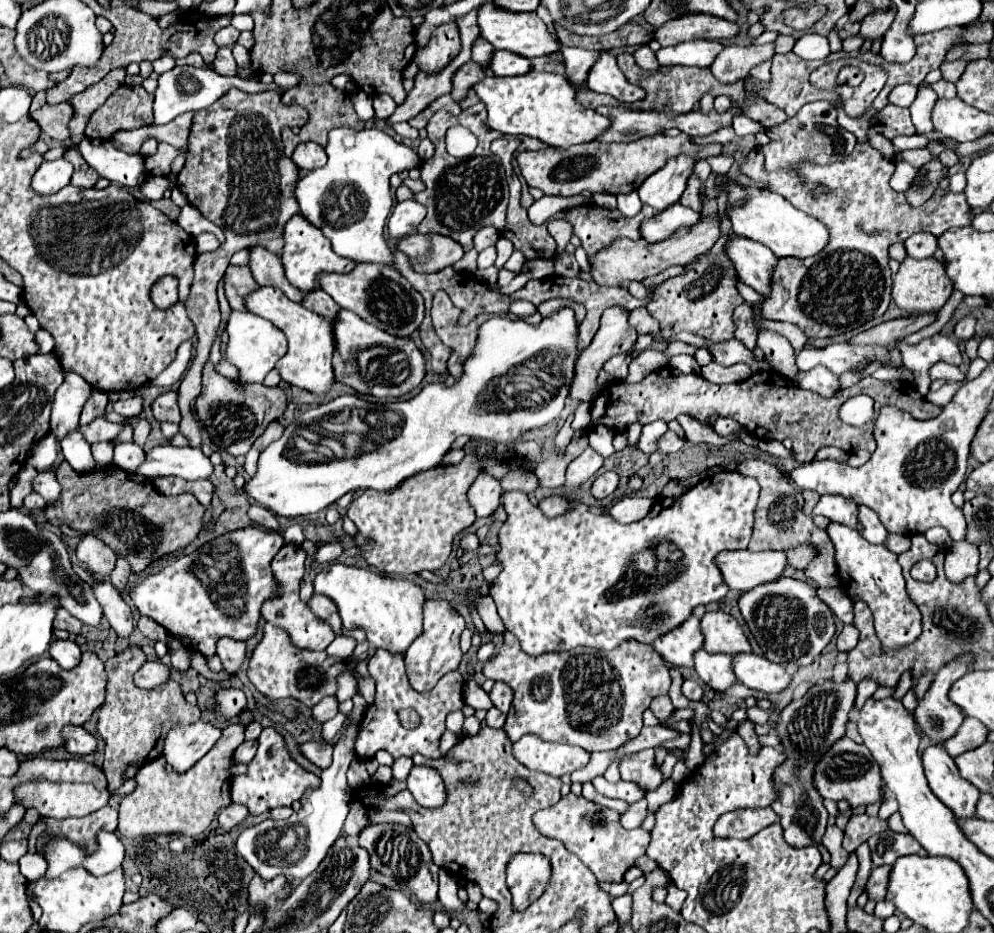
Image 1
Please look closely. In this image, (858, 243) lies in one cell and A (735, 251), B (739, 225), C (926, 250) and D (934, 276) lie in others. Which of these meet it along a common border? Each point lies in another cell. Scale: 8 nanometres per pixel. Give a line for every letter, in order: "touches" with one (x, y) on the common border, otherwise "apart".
A: touches (771, 280)
B: touches (810, 215)
C: touches (918, 232)
D: touches (891, 287)

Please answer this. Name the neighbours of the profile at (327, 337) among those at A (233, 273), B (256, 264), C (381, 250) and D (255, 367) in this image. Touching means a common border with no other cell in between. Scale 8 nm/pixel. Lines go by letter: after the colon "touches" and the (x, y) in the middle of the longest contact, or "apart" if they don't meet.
A: touches (246, 297)
B: touches (283, 292)
C: apart
D: touches (278, 329)

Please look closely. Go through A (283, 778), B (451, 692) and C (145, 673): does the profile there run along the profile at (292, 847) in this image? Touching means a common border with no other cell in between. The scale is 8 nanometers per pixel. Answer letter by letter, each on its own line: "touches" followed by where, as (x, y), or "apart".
A: touches (317, 787)
B: touches (354, 740)
C: apart

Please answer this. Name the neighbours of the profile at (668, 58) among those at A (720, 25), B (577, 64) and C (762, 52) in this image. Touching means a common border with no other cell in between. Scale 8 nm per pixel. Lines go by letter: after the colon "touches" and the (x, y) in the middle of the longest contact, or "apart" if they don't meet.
A: touches (692, 40)
B: apart
C: touches (715, 57)

